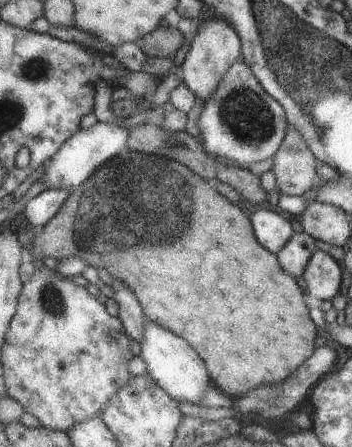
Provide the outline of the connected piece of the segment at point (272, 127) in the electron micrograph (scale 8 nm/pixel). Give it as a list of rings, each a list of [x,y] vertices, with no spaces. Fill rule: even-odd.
[[[240,59],[226,69],[210,99],[202,101],[196,123],[204,153],[214,156],[215,160],[215,157],[226,159],[234,165],[232,167],[243,170],[250,163],[273,156],[287,129],[284,111],[262,91],[250,69]]]

